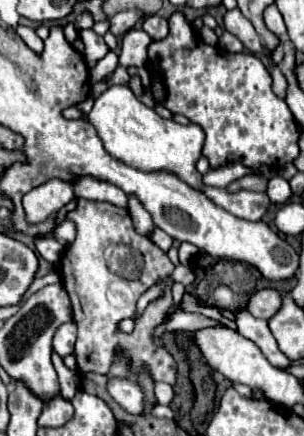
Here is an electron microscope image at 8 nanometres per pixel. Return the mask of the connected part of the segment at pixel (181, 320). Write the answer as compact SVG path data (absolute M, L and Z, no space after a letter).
M177 311L177 313L169 315L161 327L155 329L155 337L159 337L165 329L199 331L199 329L203 329L203 327L217 327L217 325L221 325L221 323L217 323L215 319L203 317L201 313L185 313L185 311Z

